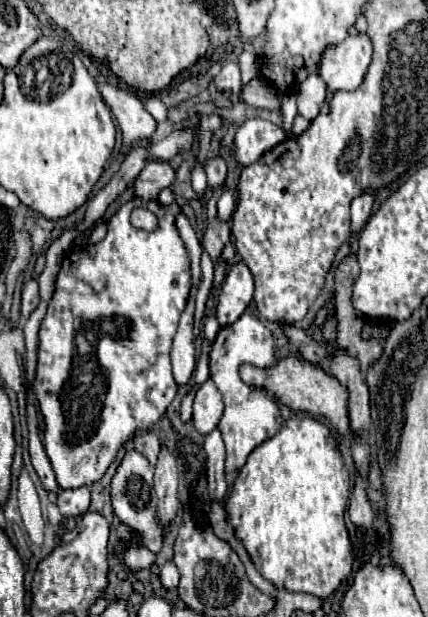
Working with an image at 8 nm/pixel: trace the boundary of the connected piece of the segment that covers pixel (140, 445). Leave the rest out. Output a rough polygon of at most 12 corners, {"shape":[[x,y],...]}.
{"shape":[[154,432],[134,438],[134,448],[154,464],[160,440]]}

